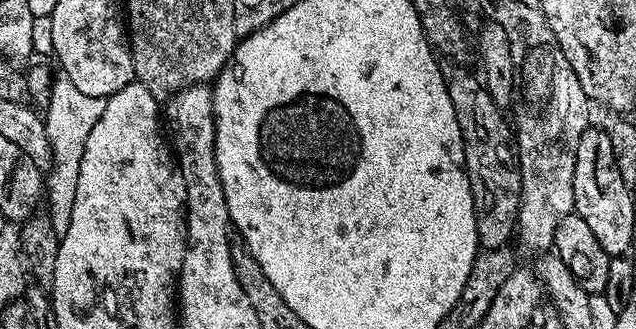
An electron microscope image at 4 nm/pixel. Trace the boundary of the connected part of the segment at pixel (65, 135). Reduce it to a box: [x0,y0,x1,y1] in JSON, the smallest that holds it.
[44,75,107,237]

